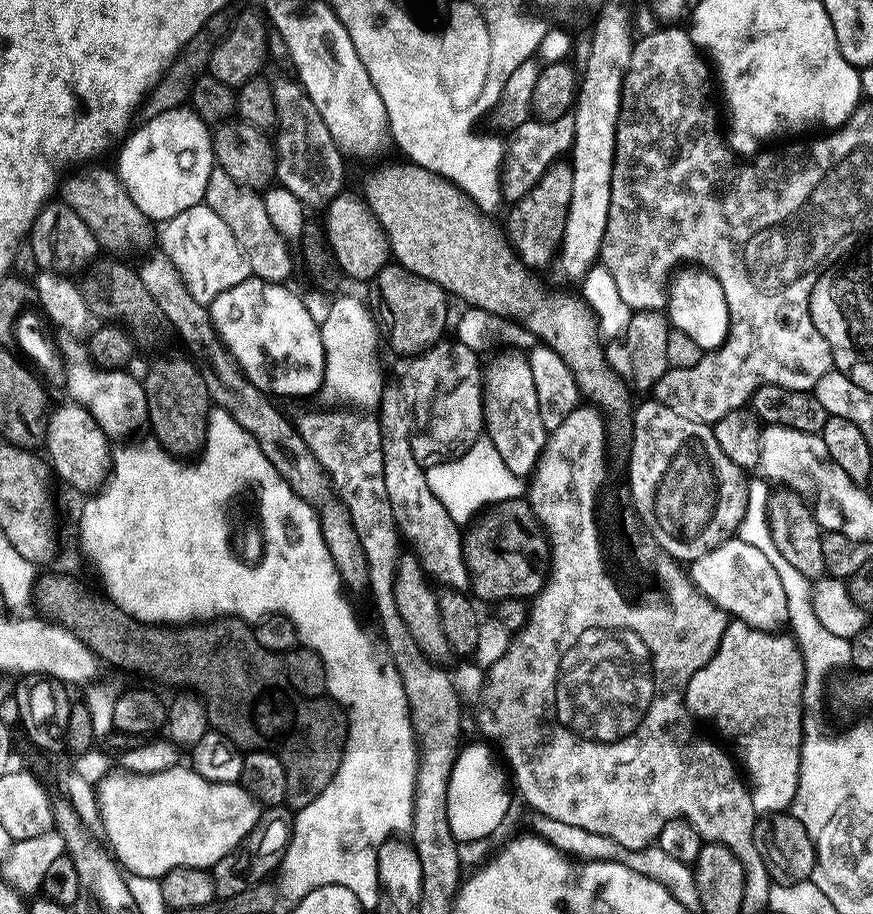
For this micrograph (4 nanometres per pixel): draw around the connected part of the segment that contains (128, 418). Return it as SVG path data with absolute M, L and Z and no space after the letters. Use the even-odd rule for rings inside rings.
M72 332L59 333L58 352L63 357L66 380L64 388L72 388L71 399L82 404L88 413L99 422L105 433L116 438L124 438L148 418L148 403L144 385L139 379L131 376L128 370L117 370L115 367L101 366L89 352L89 345L79 335Z

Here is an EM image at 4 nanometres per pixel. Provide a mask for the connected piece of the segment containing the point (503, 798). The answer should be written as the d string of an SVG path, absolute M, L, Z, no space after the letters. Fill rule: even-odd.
M468 748L463 752L464 749L455 757L456 765L451 765L447 777L446 818L449 819L450 831L458 845L469 846L494 835L500 823L507 818L510 780L505 769L496 765L495 758L486 749Z

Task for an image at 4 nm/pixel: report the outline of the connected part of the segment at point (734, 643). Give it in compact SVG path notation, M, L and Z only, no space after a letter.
M733 619L722 634L716 653L693 673L684 699L697 721L713 724L736 747L735 755L746 776L748 771L754 810L764 818L784 814L791 809L800 781L800 751L804 748L806 735L804 658L796 637L791 634L783 636L781 632L751 628L741 620Z

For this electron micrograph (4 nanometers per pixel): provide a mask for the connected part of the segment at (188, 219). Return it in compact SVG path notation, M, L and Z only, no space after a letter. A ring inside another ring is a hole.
M201 202L190 210L182 210L182 214L167 221L163 228L164 233L159 233L158 236L159 247L177 268L182 282L198 302L210 306L220 294L249 279L248 259L244 256L239 242L234 238L234 234L230 234L230 226L226 226L226 222L222 222L222 218L218 218L218 214L214 214L214 210L210 210L207 204Z

